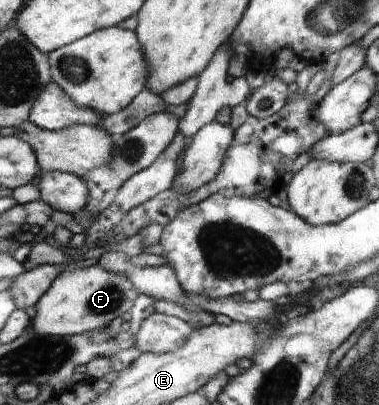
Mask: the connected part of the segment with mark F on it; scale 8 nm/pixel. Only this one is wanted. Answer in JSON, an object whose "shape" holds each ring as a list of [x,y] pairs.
{"shape":[[[97,261],[91,267],[83,267],[73,269],[73,271],[65,271],[55,277],[51,283],[51,287],[37,301],[34,308],[37,315],[31,319],[30,329],[38,335],[55,335],[55,336],[73,336],[76,334],[94,331],[95,329],[106,330],[106,327],[113,319],[120,317],[122,314],[131,311],[136,298],[135,285],[131,283],[131,279],[125,273],[115,273],[109,269],[103,269]]]}

